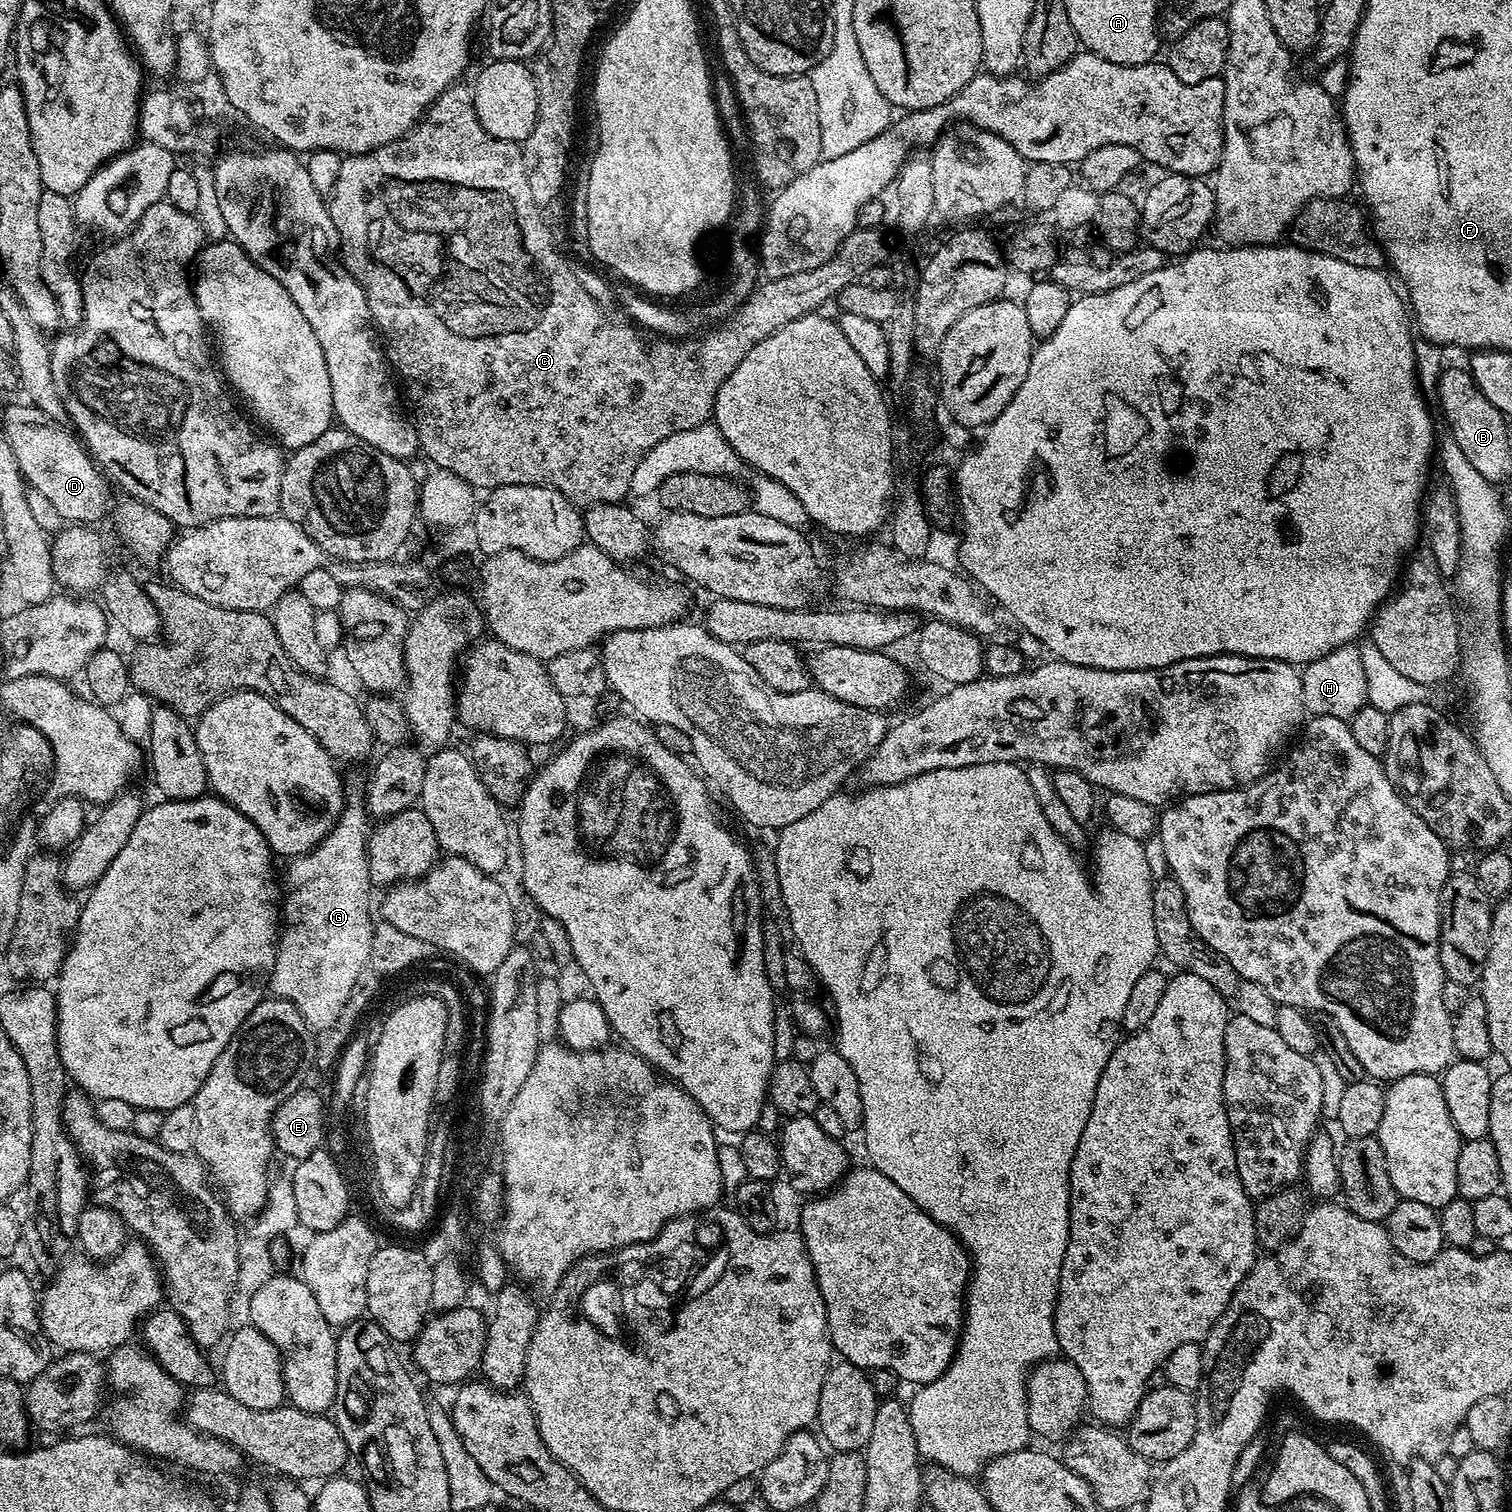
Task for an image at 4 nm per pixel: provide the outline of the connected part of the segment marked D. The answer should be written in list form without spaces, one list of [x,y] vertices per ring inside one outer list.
[[[21,402],[5,410],[2,436],[8,441],[10,450],[14,450],[14,458],[18,458],[18,466],[29,489],[47,497],[64,522],[76,526],[92,526],[97,523],[95,520],[102,519],[104,515],[105,519],[109,515],[109,481],[102,475],[83,443],[64,427],[61,421],[42,414],[42,410],[33,404]]]

